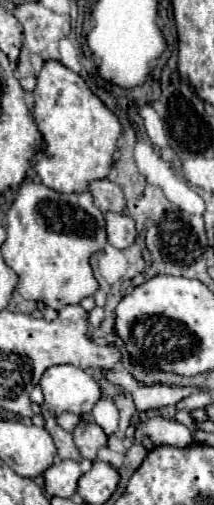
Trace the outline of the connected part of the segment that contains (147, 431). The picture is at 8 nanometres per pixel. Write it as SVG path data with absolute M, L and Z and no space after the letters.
M161 416L139 422L135 426L133 438L135 438L135 444L139 444L143 438L149 438L155 446L175 446L175 448L185 448L193 442L187 426Z

